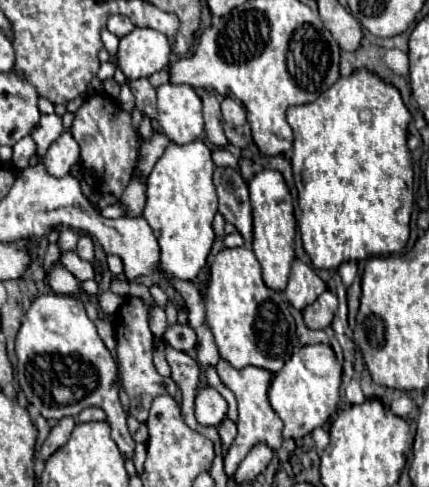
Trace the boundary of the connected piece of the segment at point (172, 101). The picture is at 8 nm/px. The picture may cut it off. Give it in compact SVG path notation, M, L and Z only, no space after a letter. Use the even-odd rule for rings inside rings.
M162 84L158 88L156 120L174 144L194 142L204 134L202 100L188 84Z

